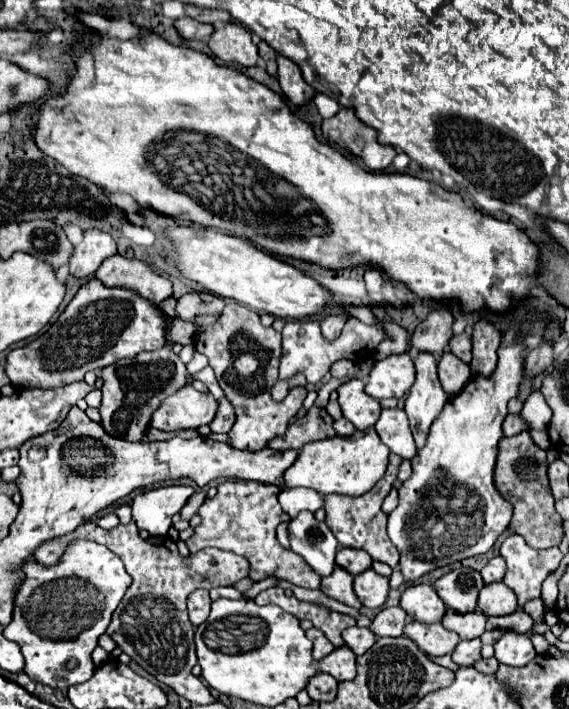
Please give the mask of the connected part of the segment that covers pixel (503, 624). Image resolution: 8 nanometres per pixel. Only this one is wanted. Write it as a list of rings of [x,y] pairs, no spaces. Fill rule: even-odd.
[[[517,608],[513,614],[507,614],[507,616],[493,616],[493,618],[487,618],[487,628],[501,628],[501,630],[513,630],[513,632],[519,632],[519,634],[527,634],[533,626],[533,618],[523,610],[523,608]]]

